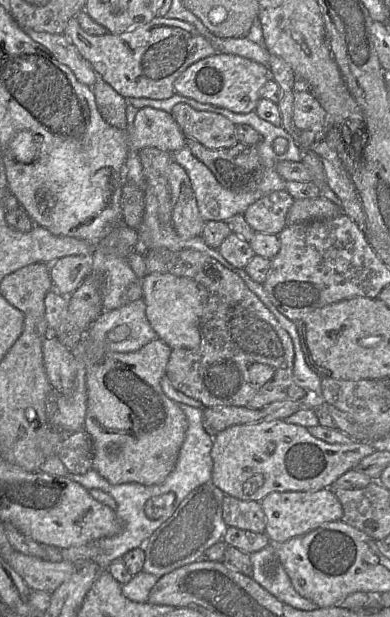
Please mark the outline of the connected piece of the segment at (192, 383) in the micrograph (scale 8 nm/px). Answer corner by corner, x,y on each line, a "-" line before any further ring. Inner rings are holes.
153,247
144,254
146,273
168,273
195,280
207,291
207,302
200,320
201,341
196,349
174,348
166,368
166,375
175,389
200,401
205,407
238,406
263,409
281,400
301,401
306,390
294,381
295,351
288,332
279,324
271,311
253,293
242,278
208,254
193,250
169,250
-
253,363
266,364
274,369
271,380
264,385
254,385
248,377
248,368

